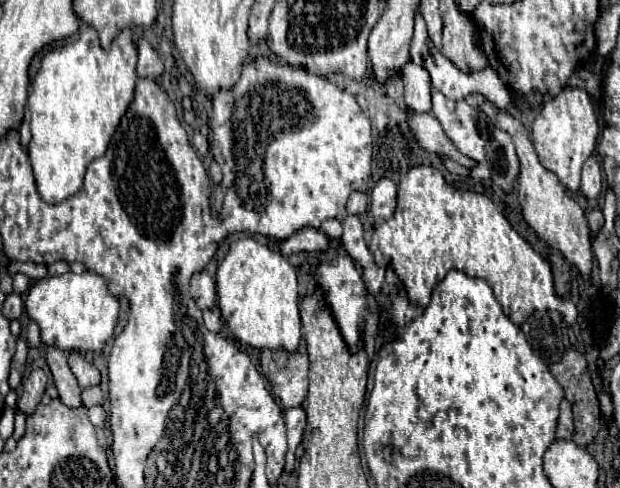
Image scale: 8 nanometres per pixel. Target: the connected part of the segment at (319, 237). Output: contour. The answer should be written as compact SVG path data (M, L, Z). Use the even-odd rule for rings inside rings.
M302 228L286 240L278 240L278 248L284 256L296 252L326 252L330 248L330 236L318 228Z

